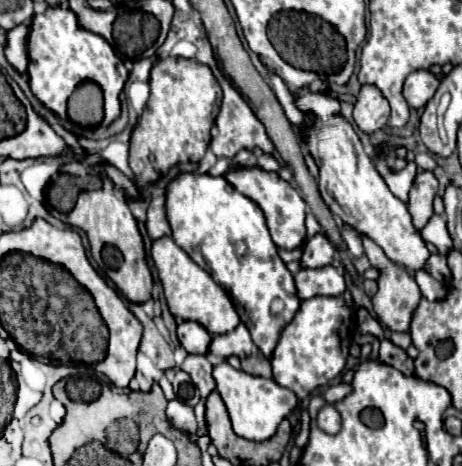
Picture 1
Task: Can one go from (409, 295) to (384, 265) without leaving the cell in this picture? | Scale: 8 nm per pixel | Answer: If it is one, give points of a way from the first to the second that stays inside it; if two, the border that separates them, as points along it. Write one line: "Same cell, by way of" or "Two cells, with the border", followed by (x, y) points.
Same cell, by way of (392, 282)

